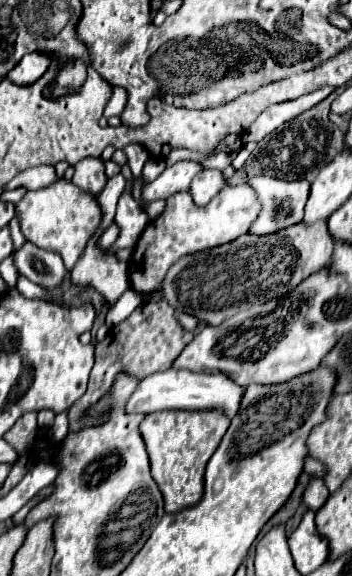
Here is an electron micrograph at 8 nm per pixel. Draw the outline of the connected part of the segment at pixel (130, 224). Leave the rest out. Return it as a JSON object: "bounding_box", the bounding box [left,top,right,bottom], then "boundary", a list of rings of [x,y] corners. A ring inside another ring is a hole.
{"bounding_box":[108,193,149,254],"boundary":[[[123,193],[117,205],[115,223],[119,225],[119,237],[108,249],[109,254],[115,254],[118,249],[132,248],[143,227],[149,223],[149,217],[141,207],[135,207],[135,199],[129,193]]]}

